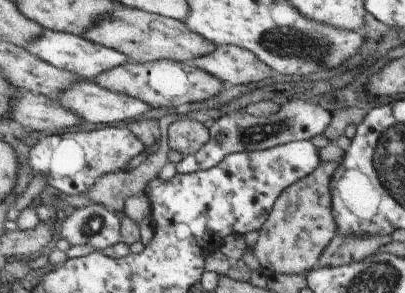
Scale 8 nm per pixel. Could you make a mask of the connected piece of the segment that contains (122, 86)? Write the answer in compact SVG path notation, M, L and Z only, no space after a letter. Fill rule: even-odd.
M160 59L154 62L135 63L131 60L119 67L100 73L91 79L102 88L140 98L151 108L161 106L180 106L186 102L200 102L208 100L216 94L222 92L224 84L216 76L199 69L190 62L173 61L170 59Z

